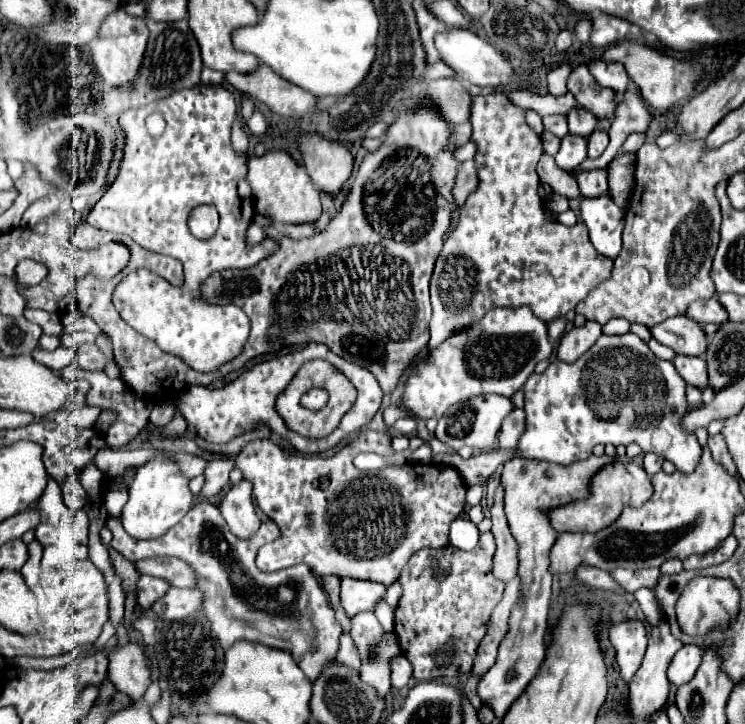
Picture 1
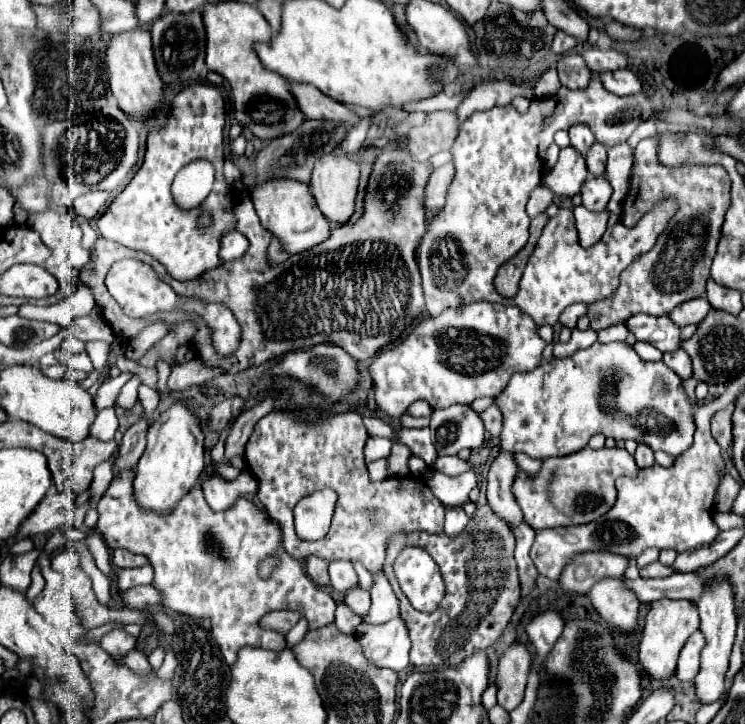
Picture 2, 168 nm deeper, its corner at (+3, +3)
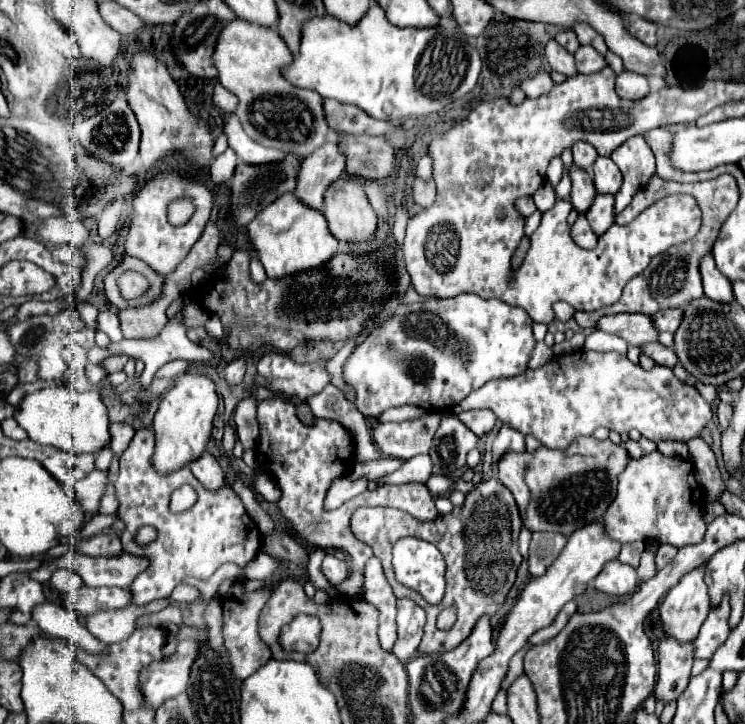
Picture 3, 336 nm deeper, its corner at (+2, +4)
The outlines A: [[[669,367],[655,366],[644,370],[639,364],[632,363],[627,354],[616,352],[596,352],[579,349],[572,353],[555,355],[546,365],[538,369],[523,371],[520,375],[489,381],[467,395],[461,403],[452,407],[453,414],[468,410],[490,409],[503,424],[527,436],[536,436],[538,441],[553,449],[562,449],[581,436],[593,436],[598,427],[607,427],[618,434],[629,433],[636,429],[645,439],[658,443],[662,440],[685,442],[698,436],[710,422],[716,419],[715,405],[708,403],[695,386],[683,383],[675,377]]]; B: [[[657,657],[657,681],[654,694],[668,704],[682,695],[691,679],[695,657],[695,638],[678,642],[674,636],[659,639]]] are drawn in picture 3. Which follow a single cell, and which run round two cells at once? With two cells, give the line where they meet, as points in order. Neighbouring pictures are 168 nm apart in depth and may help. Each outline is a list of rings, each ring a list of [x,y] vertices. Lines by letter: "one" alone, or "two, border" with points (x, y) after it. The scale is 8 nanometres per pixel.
A: one
B: one

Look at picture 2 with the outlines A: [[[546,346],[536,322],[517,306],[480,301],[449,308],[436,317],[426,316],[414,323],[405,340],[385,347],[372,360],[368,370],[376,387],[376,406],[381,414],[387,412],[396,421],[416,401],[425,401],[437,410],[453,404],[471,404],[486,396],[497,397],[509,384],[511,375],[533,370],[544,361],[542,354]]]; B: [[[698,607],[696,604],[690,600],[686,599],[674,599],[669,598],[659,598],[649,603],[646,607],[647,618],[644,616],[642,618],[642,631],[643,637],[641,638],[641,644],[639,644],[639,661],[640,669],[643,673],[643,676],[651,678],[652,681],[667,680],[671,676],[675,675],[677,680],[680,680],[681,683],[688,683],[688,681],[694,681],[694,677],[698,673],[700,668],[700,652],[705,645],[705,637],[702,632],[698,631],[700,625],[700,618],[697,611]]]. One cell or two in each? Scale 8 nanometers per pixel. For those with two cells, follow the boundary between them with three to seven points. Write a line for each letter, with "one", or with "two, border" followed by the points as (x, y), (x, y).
A: one
B: two, border (697, 631), (680, 648), (674, 674)

